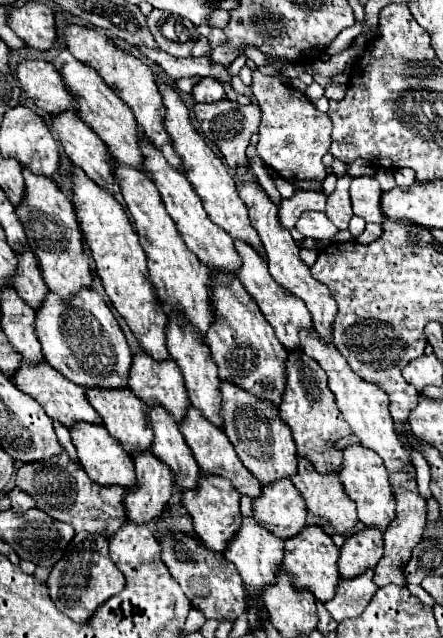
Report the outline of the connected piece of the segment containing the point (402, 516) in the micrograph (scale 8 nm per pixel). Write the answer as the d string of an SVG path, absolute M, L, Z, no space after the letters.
M392 474L390 484L396 496L396 518L390 522L390 526L384 532L384 556L374 568L374 582L376 586L386 586L386 584L402 584L406 586L406 576L404 576L404 566L410 560L412 548L422 540L424 524L426 524L426 500L418 494L418 486L414 478L406 478L406 474Z

